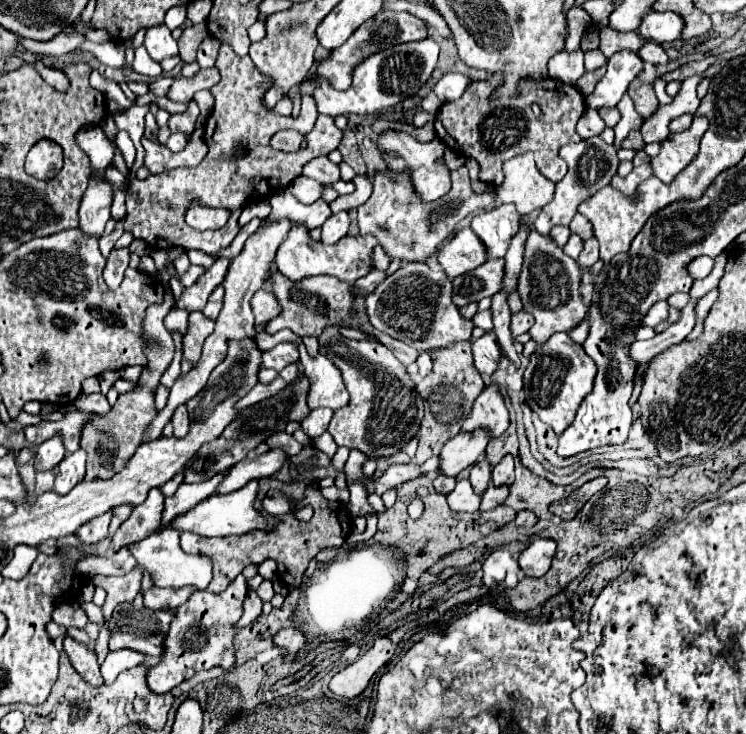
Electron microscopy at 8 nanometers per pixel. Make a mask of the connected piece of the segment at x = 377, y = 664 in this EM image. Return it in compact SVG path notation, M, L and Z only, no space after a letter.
M382 636L374 642L374 646L360 656L354 664L346 666L344 670L340 670L332 680L330 680L330 690L338 696L346 696L346 698L356 698L360 696L368 682L372 680L372 676L388 664L388 660L394 654L394 644L388 636Z

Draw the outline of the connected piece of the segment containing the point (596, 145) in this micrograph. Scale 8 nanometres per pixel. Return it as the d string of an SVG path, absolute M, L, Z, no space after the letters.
M594 136L594 138L588 138L588 140L582 140L582 142L576 142L576 144L566 144L562 150L560 150L560 156L566 160L568 164L568 174L564 176L562 182L556 184L556 194L552 198L552 202L548 202L542 210L538 210L536 214L536 220L534 220L534 228L538 234L542 236L548 236L550 230L554 226L568 226L570 220L574 218L578 206L592 198L600 188L604 188L606 184L610 184L612 176L616 174L616 168L618 168L618 156L616 156L616 150L610 148L610 144L606 144L600 136Z

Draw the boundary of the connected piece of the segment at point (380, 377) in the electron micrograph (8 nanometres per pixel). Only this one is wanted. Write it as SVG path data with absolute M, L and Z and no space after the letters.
M326 326L318 342L320 354L340 368L344 386L350 392L350 404L334 412L328 428L336 444L350 450L358 448L368 456L392 456L398 452L418 432L422 422L422 400L406 368L384 346L344 338L340 326Z

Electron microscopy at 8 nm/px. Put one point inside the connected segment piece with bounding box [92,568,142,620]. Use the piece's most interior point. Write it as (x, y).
(124, 589)

